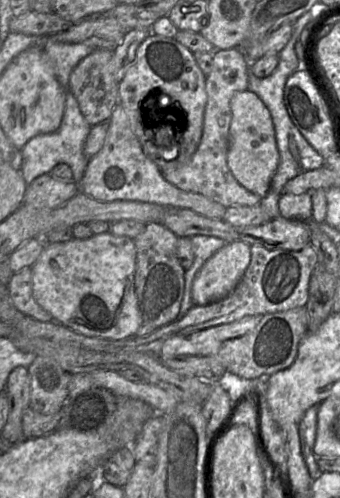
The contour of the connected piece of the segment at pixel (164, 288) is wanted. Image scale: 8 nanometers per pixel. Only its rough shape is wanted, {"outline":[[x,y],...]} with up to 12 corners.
{"outline":[[148,223],[134,239],[144,325],[178,316],[185,269],[179,237]]}

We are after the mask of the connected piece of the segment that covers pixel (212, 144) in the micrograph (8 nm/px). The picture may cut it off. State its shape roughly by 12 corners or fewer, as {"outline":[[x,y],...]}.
{"outline":[[239,48],[214,51],[200,144],[160,169],[226,208],[262,199],[227,164],[231,100],[248,90]]}

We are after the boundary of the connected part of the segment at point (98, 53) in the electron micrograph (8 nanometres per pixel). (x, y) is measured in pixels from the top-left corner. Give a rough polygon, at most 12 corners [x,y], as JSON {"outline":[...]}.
{"outline":[[98,48],[69,77],[92,127],[118,102],[113,51]]}

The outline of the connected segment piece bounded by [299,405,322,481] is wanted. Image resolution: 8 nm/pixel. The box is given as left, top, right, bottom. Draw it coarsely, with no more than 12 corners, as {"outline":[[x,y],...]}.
{"outline":[[319,405],[310,407],[299,425],[302,456],[311,478],[322,473],[314,445]]}

